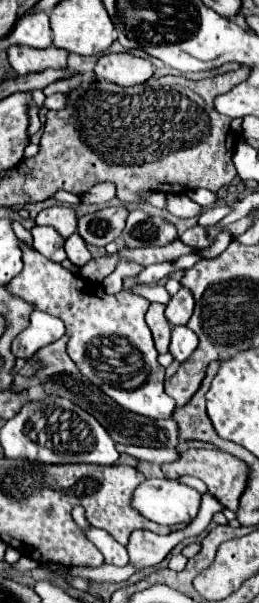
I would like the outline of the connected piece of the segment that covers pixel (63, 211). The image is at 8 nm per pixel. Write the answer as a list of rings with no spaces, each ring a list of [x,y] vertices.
[[[61,205],[47,207],[47,209],[39,211],[35,223],[37,225],[49,225],[49,227],[57,229],[61,237],[69,237],[69,235],[73,235],[77,231],[75,211],[71,207],[61,207]]]

